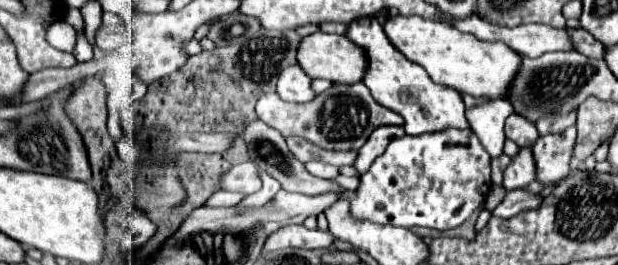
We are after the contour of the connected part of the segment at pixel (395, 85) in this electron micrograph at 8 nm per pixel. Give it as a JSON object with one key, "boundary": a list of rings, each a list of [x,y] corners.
{"boundary":[[[355,18],[355,22],[349,22],[345,36],[367,52],[367,70],[363,76],[363,84],[371,90],[371,96],[381,106],[405,118],[403,128],[407,134],[437,132],[445,128],[469,128],[461,94],[457,90],[451,90],[449,86],[437,86],[429,78],[425,68],[407,60],[391,44],[391,40],[383,32],[383,26],[375,18]]]}

